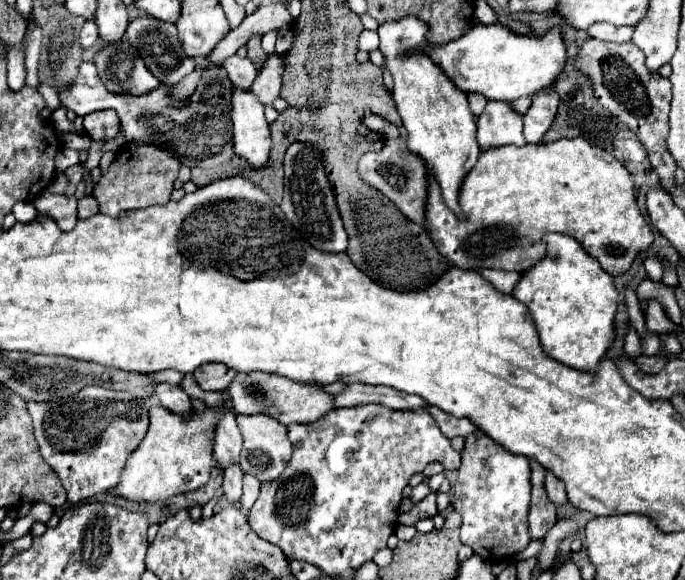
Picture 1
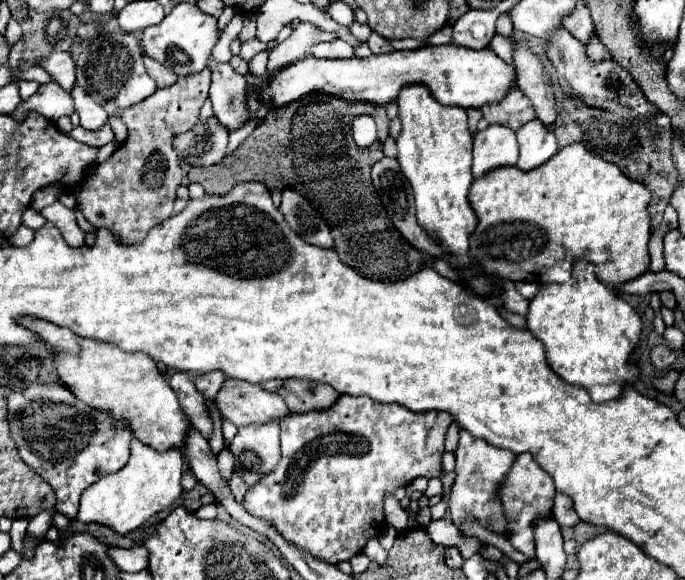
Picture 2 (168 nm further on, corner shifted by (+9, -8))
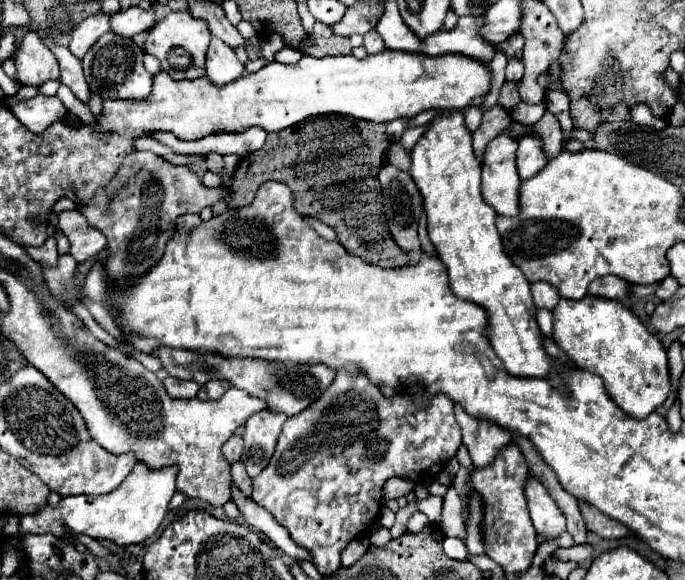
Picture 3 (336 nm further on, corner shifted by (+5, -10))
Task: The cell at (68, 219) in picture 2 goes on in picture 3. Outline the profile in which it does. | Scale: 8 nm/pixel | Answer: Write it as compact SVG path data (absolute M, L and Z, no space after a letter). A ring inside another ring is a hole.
M63 211L59 215L59 227L69 239L71 255L77 263L99 255L107 245L105 235L99 229L91 227L79 211Z

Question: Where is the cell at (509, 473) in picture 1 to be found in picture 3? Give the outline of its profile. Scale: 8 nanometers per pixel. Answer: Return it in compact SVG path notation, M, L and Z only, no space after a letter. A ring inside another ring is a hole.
M455 407L457 423L463 431L463 443L469 451L469 457L475 467L487 467L499 449L511 443L511 433L495 423L483 423L483 419L471 419L463 407Z

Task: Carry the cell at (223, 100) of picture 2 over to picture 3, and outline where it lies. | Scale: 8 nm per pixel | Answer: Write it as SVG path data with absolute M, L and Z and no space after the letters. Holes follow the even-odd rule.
M211 37L209 51L207 51L207 77L215 85L225 85L229 81L243 77L243 73L245 73L245 67L237 59L235 51L221 39Z

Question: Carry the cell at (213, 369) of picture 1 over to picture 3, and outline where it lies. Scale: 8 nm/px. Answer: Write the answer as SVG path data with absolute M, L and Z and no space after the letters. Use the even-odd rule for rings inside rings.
M209 381L209 383L205 385L209 399L219 399L229 387L231 387L229 381Z

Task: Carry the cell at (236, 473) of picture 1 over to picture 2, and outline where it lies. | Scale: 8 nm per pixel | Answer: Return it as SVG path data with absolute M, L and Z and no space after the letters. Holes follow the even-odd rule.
M225 447L219 455L217 455L217 463L219 463L219 473L225 481L231 479L231 473L233 473L233 455L231 451Z

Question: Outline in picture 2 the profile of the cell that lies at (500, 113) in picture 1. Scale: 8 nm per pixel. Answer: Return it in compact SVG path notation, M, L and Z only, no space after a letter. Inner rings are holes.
M489 125L475 133L473 141L473 177L481 177L487 171L503 165L515 165L519 147L515 131L505 125Z

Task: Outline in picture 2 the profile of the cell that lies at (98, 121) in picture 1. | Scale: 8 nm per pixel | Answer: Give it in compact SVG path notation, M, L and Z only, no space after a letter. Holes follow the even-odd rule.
M73 87L73 99L75 99L75 109L81 119L81 127L89 131L97 131L107 123L107 113L103 107L99 107L81 87Z

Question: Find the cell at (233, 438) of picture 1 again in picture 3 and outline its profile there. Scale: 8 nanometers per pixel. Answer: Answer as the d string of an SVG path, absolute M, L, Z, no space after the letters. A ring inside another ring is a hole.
M165 377L163 385L167 389L167 393L175 399L193 399L197 397L199 385L195 381L183 381L183 379L175 379L175 377Z

